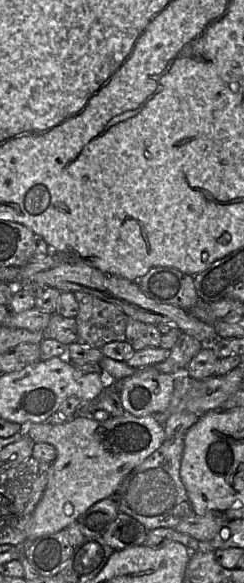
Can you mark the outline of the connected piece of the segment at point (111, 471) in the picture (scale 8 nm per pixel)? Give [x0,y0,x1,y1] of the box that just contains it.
[21,412,165,540]

